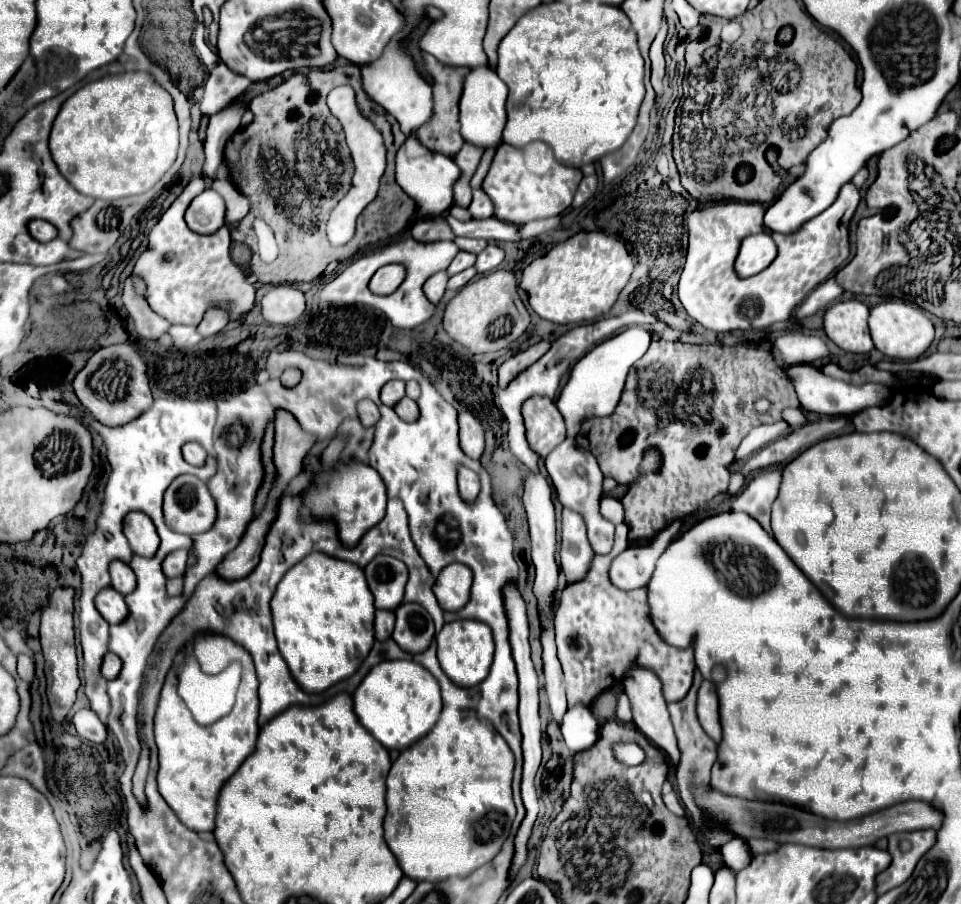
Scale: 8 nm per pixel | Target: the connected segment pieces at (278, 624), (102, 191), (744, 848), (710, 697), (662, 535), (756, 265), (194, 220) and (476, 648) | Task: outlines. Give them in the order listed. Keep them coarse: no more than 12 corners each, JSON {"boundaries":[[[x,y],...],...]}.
{"boundaries":[[[312,552],[272,598],[306,692],[356,672],[375,642],[356,564]],[[146,72],[74,92],[50,152],[84,196],[174,164],[172,96]],[[740,838],[720,848],[724,864],[742,870],[752,860],[750,846]],[[704,680],[698,690],[698,720],[720,742],[716,686]],[[682,520],[662,528],[650,544],[614,558],[610,580],[620,590],[648,584],[658,556]],[[770,232],[742,240],[736,258],[740,278],[772,264],[776,244]],[[204,190],[186,210],[196,234],[214,234],[224,226],[224,200]],[[484,622],[444,624],[440,666],[456,686],[488,676],[494,654]]]}

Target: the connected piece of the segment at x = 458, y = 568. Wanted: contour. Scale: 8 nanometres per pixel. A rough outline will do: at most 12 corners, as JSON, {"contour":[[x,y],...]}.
{"contour":[[464,564],[446,566],[434,584],[446,612],[464,608],[472,572]]}

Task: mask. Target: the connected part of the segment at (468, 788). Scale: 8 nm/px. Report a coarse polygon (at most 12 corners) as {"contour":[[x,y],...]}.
{"contour":[[444,708],[386,780],[416,882],[468,878],[510,834],[514,756]]}

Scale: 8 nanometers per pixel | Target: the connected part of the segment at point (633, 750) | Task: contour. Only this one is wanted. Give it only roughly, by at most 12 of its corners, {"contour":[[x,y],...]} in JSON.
{"contour":[[620,744],[616,756],[624,764],[640,764],[642,748],[636,744]]}

